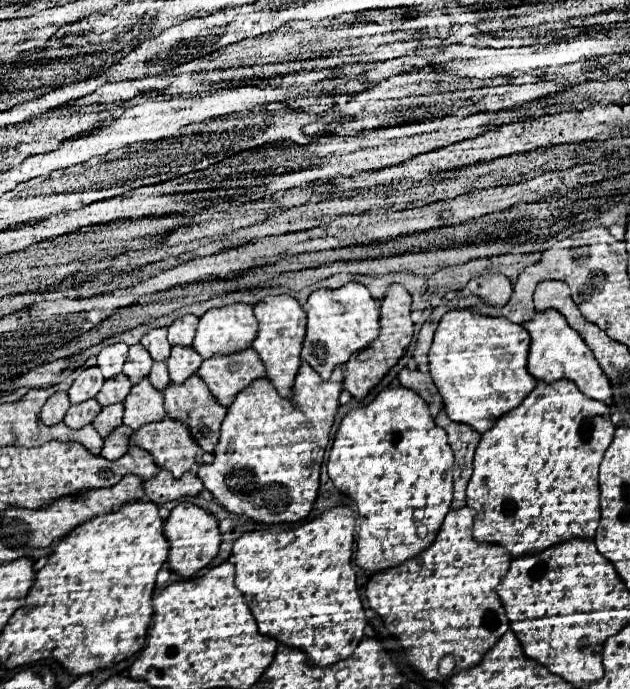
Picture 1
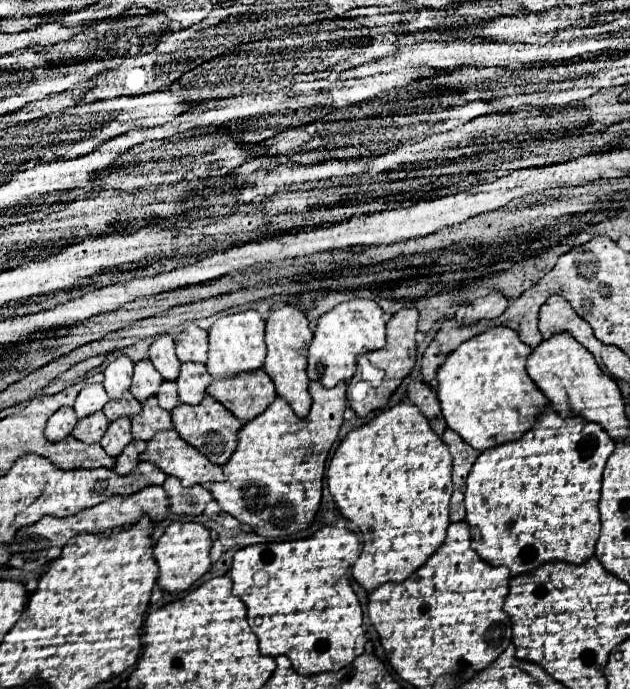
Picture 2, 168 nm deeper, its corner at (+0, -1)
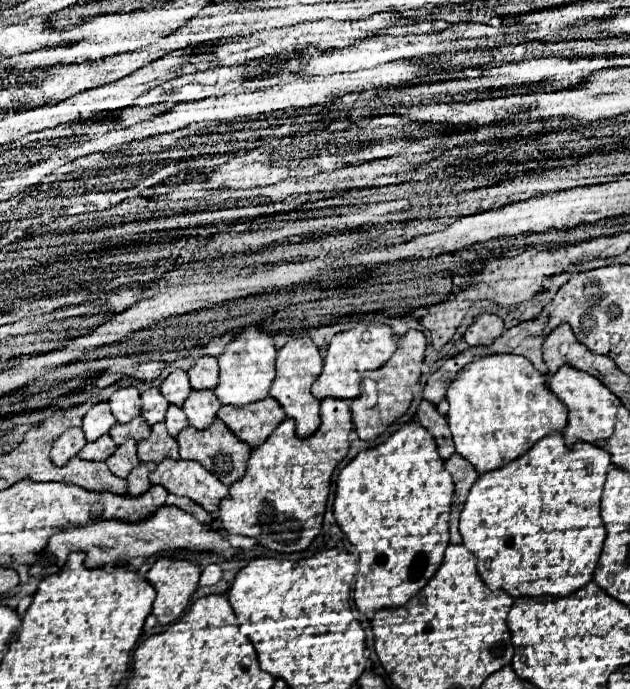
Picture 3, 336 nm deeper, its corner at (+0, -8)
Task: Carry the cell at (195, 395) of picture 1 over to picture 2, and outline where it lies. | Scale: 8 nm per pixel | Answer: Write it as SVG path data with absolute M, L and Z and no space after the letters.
M206 395L200 405L178 405L176 409L170 411L170 415L172 415L172 423L178 435L188 445L196 447L202 455L206 455L214 465L224 465L236 451L238 431L242 423L222 403L214 401L210 395Z

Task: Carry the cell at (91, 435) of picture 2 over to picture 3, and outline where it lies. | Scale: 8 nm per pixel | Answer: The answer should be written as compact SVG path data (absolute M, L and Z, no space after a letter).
M100 436L100 440L86 442L86 446L78 452L82 460L106 460L116 450L116 444L110 436Z

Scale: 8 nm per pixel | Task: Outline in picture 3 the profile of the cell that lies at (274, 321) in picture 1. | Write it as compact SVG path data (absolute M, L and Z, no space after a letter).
M288 336L286 344L276 352L276 378L272 382L270 396L280 402L288 418L296 420L296 434L302 438L308 438L320 426L320 402L310 392L310 386L320 372L322 372L320 350L306 336L302 338Z

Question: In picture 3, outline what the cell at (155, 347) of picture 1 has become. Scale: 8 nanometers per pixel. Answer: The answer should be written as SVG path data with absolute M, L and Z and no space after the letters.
M176 368L176 370L172 370L172 372L164 378L160 390L164 392L164 398L166 398L170 404L182 406L192 388L190 388L190 382L188 382L186 372L180 370L180 368Z

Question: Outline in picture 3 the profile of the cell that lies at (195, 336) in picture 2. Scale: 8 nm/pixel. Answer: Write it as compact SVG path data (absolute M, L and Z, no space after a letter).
M200 356L188 370L192 388L216 388L218 384L218 362L214 356Z

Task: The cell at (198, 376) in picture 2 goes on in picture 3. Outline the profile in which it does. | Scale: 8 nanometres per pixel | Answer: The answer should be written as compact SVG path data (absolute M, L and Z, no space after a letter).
M192 390L182 406L184 414L188 416L188 422L200 430L212 424L218 408L220 408L220 400L216 400L214 390Z

